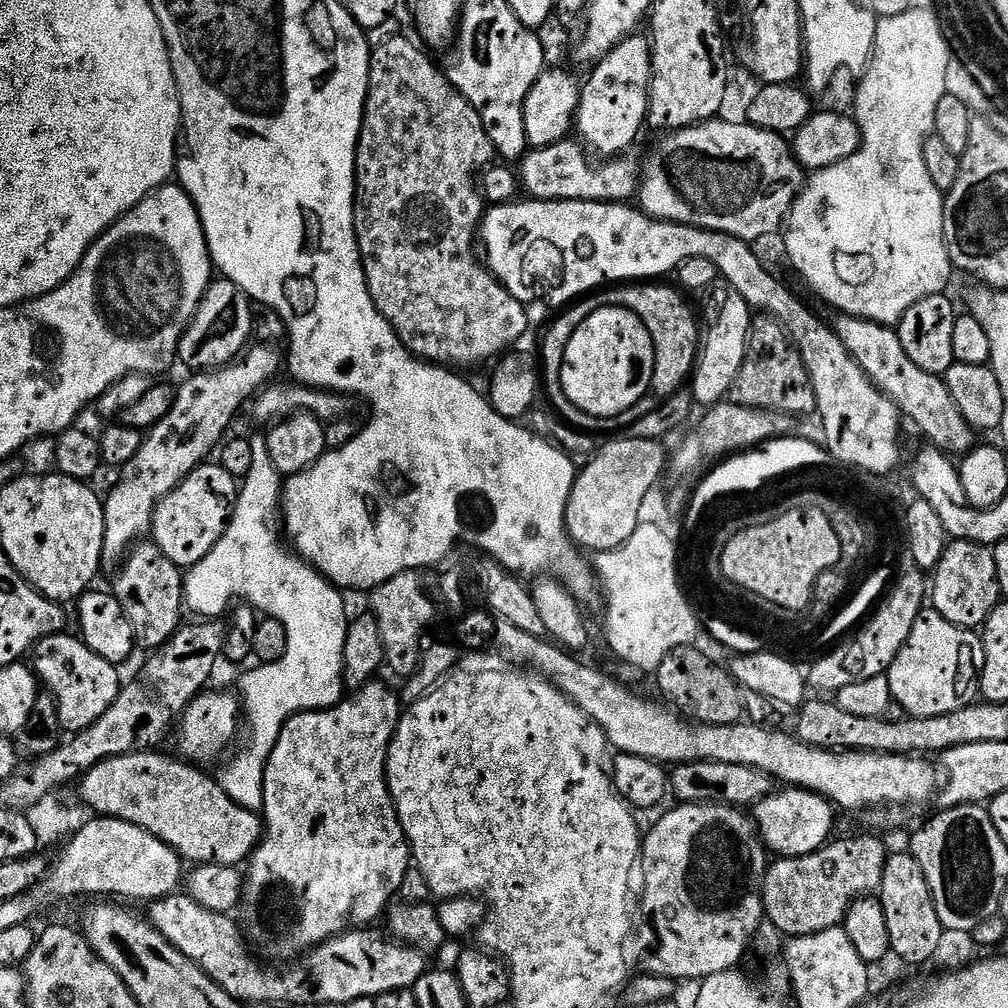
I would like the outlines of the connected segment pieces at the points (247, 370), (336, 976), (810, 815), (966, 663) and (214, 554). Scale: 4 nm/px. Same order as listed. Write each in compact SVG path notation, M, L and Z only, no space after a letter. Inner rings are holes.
M260 344L249 347L239 358L231 364L225 364L222 368L215 370L200 370L192 376L184 385L176 388L174 404L170 406L170 414L162 418L153 428L147 429L142 446L130 462L126 462L123 468L119 469L120 481L108 492L108 497L103 497L104 506L104 541L102 542L101 565L105 569L119 569L124 563L124 557L132 551L133 547L145 539L152 531L152 516L156 513L156 507L170 494L195 468L209 459L208 456L217 451L218 445L225 439L228 427L232 419L240 412L240 407L247 405L253 399L255 393L261 391L273 379L276 371L282 368L282 356L272 348Z
M187 894L164 896L161 900L151 901L147 908L146 916L152 927L162 933L182 955L193 960L215 984L222 986L226 994L230 994L241 1002L249 1000L252 1004L336 1004L336 1006L342 1006L351 1000L375 998L387 992L403 992L411 989L426 971L426 965L424 965L426 956L419 948L397 942L387 935L384 937L376 932L368 932L372 930L341 932L339 936L325 940L323 944L317 944L316 947L308 949L303 956L291 961L285 967L288 968L285 972L279 972L276 969L279 967L276 966L268 966L268 969L264 969L265 965L250 951L241 925L237 921L235 924L231 920L233 919L231 915L206 910L198 906L198 902L194 902Z
M784 786L781 789L781 792L780 789L773 790L769 796L764 796L754 805L754 823L767 851L776 852L772 854L783 858L805 856L823 848L833 835L833 805L820 793L809 792L807 788Z
M922 610L914 622L914 630L910 630L910 638L906 638L898 658L894 658L886 673L893 701L897 705L901 704L908 716L922 718L934 718L938 714L962 710L977 699L983 662L984 641L975 631L946 622L946 618L942 618L942 614L938 614L935 610Z
M252 434L249 437L250 448L253 451L253 462L251 462L250 469L247 470L247 473L241 479L238 491L236 493L236 505L232 511L232 516L228 520L228 525L226 530L222 534L222 538L218 538L218 542L214 546L214 550L210 550L210 554L206 554L206 558L202 558L202 562L198 562L193 568L187 569L183 573L184 578L184 603L186 605L187 611L193 613L195 608L223 608L226 613L229 611L230 605L236 601L244 601L252 605L256 609L257 613L263 614L265 617L277 620L282 622L282 626L286 626L286 638L288 639L288 645L286 646L286 654L282 658L278 658L278 662L273 664L260 664L259 666L249 667L247 672L244 674L246 679L252 682L256 680L262 680L264 678L264 692L262 696L258 698L256 706L260 708L260 704L264 706L264 710L252 710L250 714L250 719L246 721L246 732L248 728L248 745L225 766L224 769L218 773L218 779L222 790L226 790L228 797L234 802L238 802L238 806L242 806L246 810L251 812L259 813L264 807L264 766L267 764L270 754L274 750L274 746L278 742L278 734L282 730L284 723L290 719L291 716L299 716L305 712L318 712L325 708L333 708L335 704L340 703L342 697L345 695L346 687L344 685L343 678L343 647L346 646L346 636L348 625L350 623L350 616L347 616L344 613L344 600L342 597L341 589L337 588L335 584L332 584L331 581L322 575L319 570L313 568L311 564L303 559L300 555L297 555L291 547L283 548L280 545L280 538L282 539L281 529L278 527L278 513L281 511L281 491L282 491L282 477L280 472L273 464L273 460L270 458L269 448L268 448L268 439L263 434Z

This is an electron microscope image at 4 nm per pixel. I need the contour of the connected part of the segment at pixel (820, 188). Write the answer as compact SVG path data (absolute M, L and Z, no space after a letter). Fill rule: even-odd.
M911 7L907 12L894 14L893 17L881 16L876 21L876 41L872 47L872 58L868 67L863 69L860 80L860 89L856 92L856 112L854 119L860 127L860 148L850 158L838 162L834 166L822 169L821 172L811 173L806 183L792 203L792 210L788 213L786 227L783 229L784 248L788 251L788 260L796 267L796 272L825 300L833 304L837 313L846 316L861 316L863 320L872 320L876 324L887 324L889 326L899 325L901 318L918 302L927 296L938 296L945 291L948 279L954 275L952 259L946 250L944 241L944 198L945 193L940 192L934 186L929 171L926 170L926 161L923 157L923 144L928 136L936 131L934 126L934 110L938 108L938 102L943 96L949 95L948 67L954 64L954 57L948 46L948 37L940 28L940 17L936 15L931 7Z

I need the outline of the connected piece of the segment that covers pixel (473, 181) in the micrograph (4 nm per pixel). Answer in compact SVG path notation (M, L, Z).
M392 36L372 48L368 100L364 104L364 125L360 131L360 145L356 147L356 209L354 210L356 241L360 247L360 260L364 263L364 273L370 294L378 310L392 323L392 328L400 336L401 342L411 350L412 355L440 366L478 364L482 360L491 361L507 353L513 346L519 345L516 343L523 338L524 331L528 328L528 312L520 305L521 297L509 291L488 271L478 256L476 261L476 256L472 253L472 243L474 245L477 243L480 221L486 211L486 204L478 187L478 173L489 167L494 160L494 149L482 126L482 118L478 118L478 110L470 106L468 99L448 81L447 75L441 69L439 72L432 65L431 58L427 56L429 53L419 43L416 44L411 44L404 36Z

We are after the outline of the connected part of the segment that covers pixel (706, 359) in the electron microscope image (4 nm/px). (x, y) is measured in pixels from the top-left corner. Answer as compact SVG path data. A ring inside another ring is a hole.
M734 291L720 304L712 325L706 328L702 336L702 347L698 353L695 369L690 377L690 391L697 405L713 406L719 404L731 393L732 385L744 361L748 349L748 331L752 329L753 309Z

